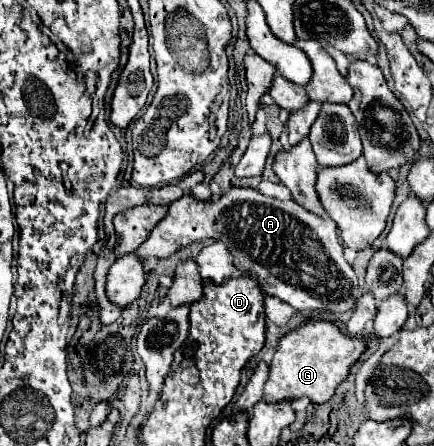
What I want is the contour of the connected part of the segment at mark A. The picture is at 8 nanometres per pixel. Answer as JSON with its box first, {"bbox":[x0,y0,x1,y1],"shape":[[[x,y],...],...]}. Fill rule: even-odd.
{"bbox":[136,187,364,313],"shape":[[[232,187],[220,199],[208,203],[194,199],[192,195],[180,197],[180,201],[170,205],[168,215],[152,229],[150,237],[136,253],[142,259],[150,255],[164,259],[178,249],[208,237],[224,241],[234,257],[236,269],[256,275],[266,295],[286,301],[298,313],[346,313],[356,307],[356,299],[364,293],[354,269],[344,259],[338,227],[330,217],[312,215],[292,199],[270,199],[254,189]]]}

